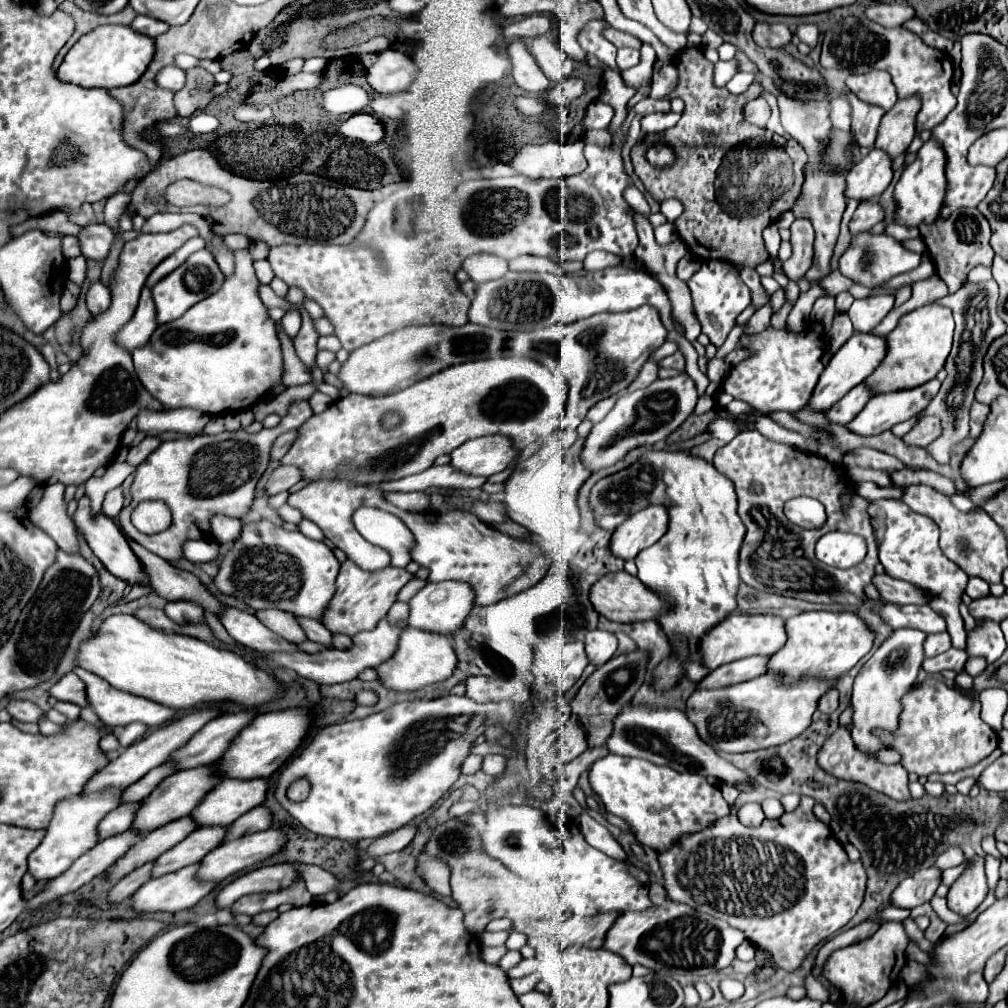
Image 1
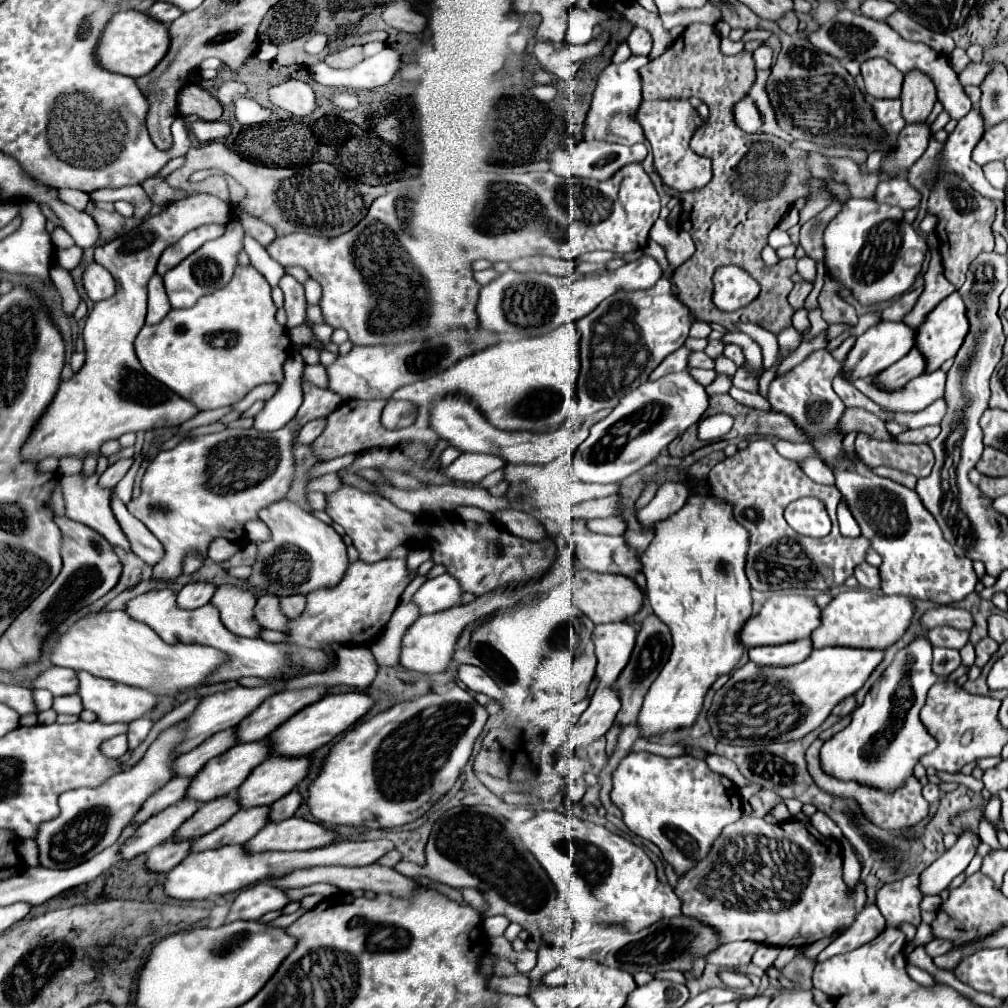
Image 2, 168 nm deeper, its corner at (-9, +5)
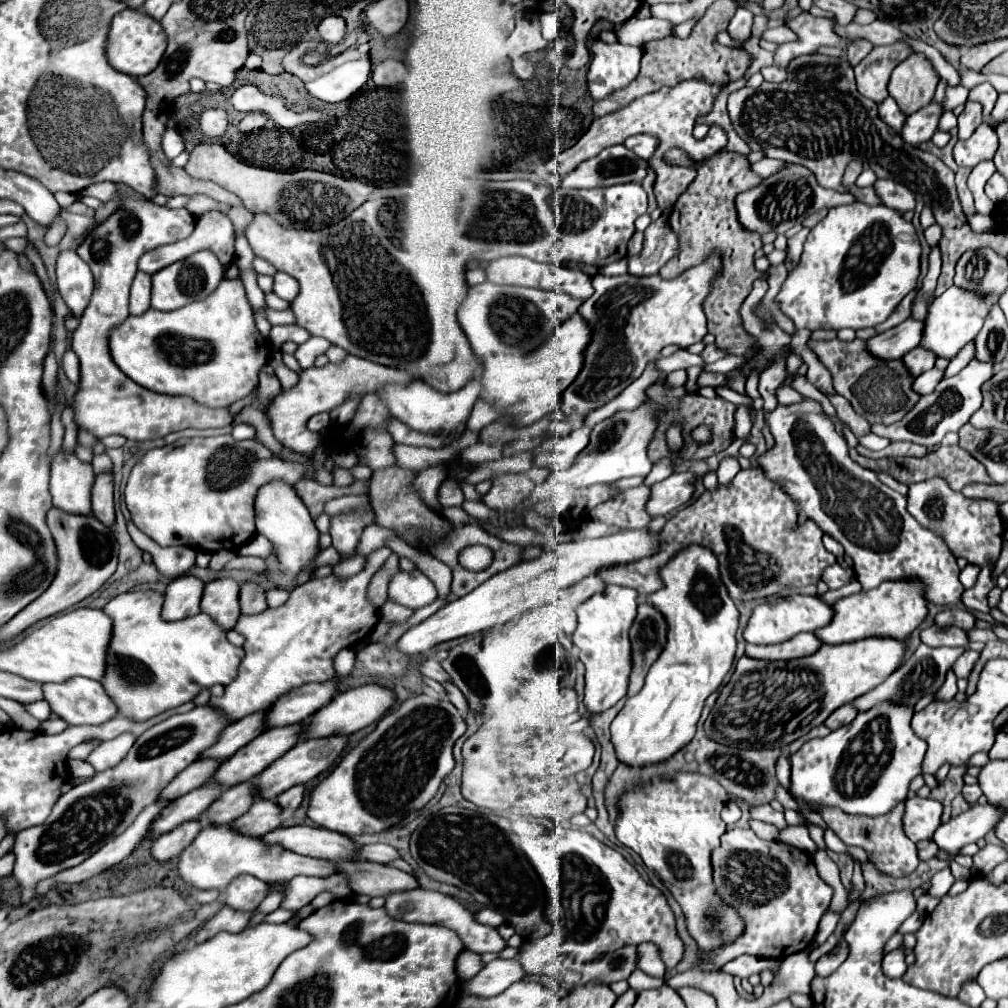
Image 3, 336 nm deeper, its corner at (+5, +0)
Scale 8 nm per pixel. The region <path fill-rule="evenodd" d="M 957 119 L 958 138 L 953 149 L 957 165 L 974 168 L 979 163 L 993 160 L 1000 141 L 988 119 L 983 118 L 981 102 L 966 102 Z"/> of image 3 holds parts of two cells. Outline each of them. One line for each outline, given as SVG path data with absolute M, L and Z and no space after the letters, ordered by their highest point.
M966 102L964 111L958 115L957 119L957 140L965 141L983 123L983 107L981 107L981 102Z
M984 119L969 139L957 140L953 158L959 167L974 168L979 163L993 160L998 148L1000 148L998 135L990 126L988 119Z

